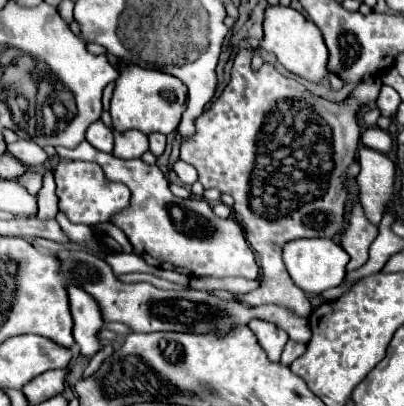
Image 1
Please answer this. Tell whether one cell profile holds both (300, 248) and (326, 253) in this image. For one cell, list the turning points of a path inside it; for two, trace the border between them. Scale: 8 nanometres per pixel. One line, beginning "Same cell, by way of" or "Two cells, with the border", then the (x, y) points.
Same cell, by way of (313, 244)

